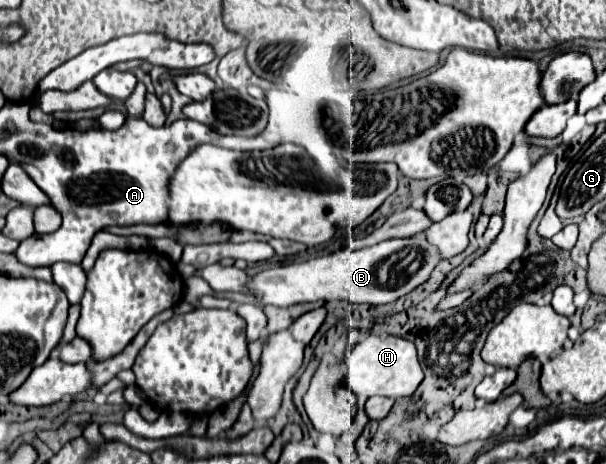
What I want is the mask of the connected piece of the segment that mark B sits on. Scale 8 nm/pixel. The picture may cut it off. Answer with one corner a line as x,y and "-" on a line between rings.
424,234
412,238
390,238
362,250
342,248
334,254
312,258
300,264
274,266
250,280
250,292
260,296
262,304
290,306
316,300
348,300
352,304
390,304
426,282
440,262
440,252

